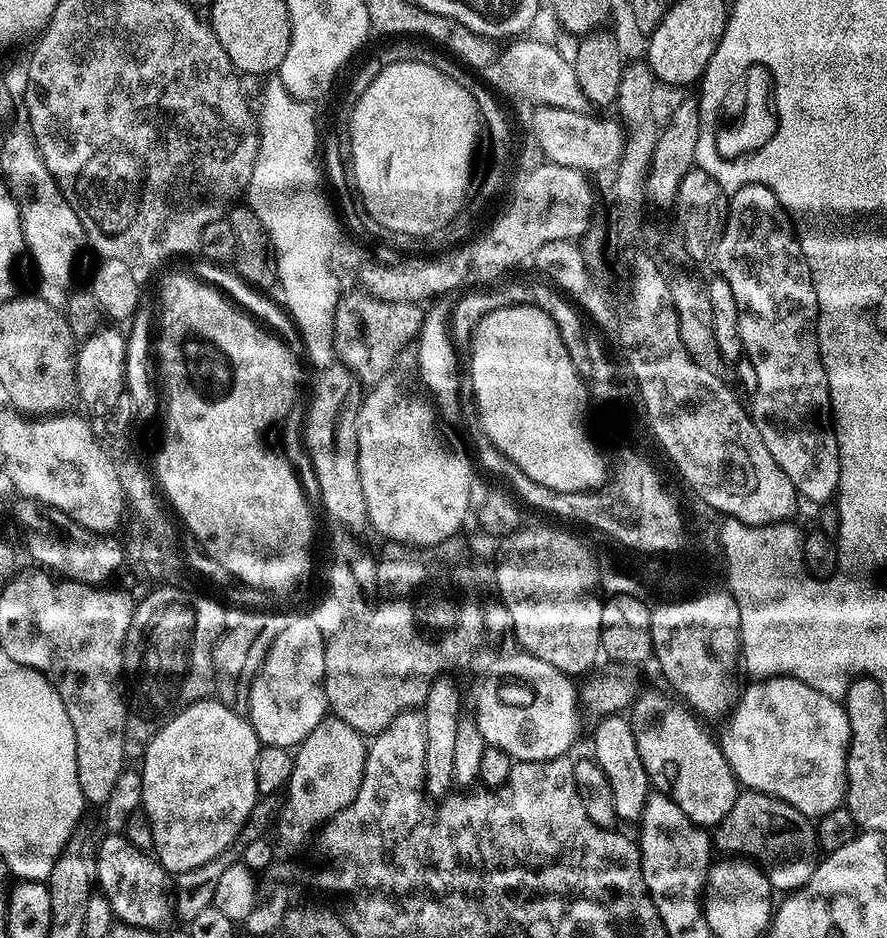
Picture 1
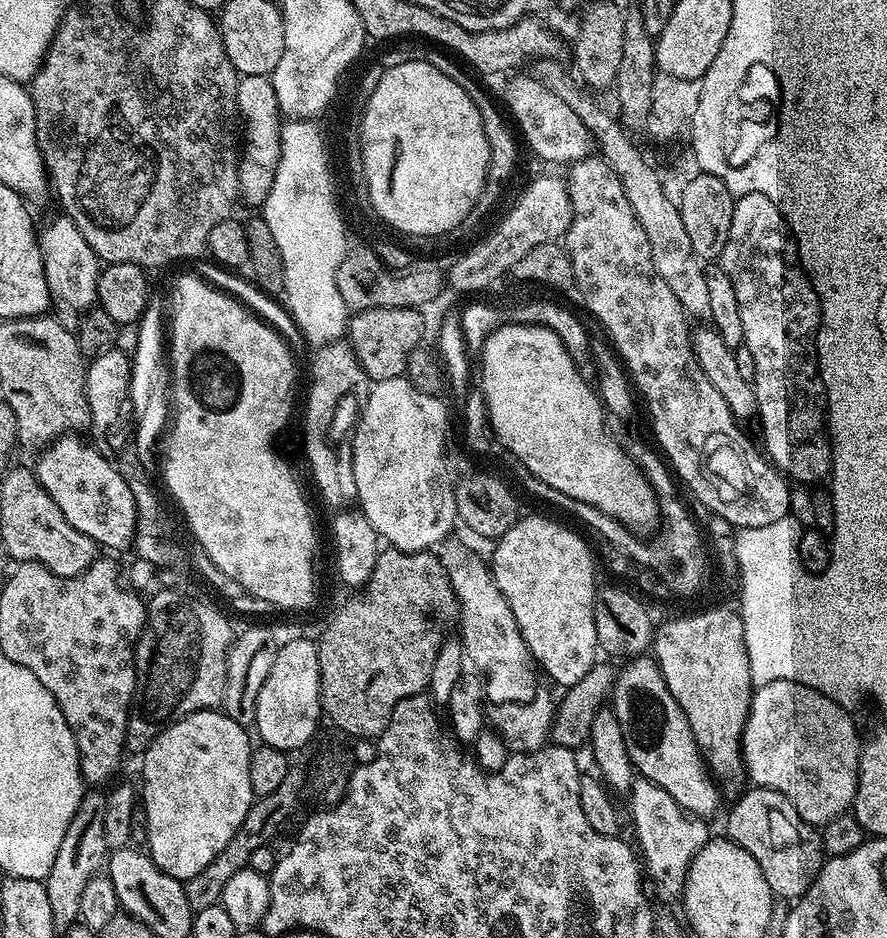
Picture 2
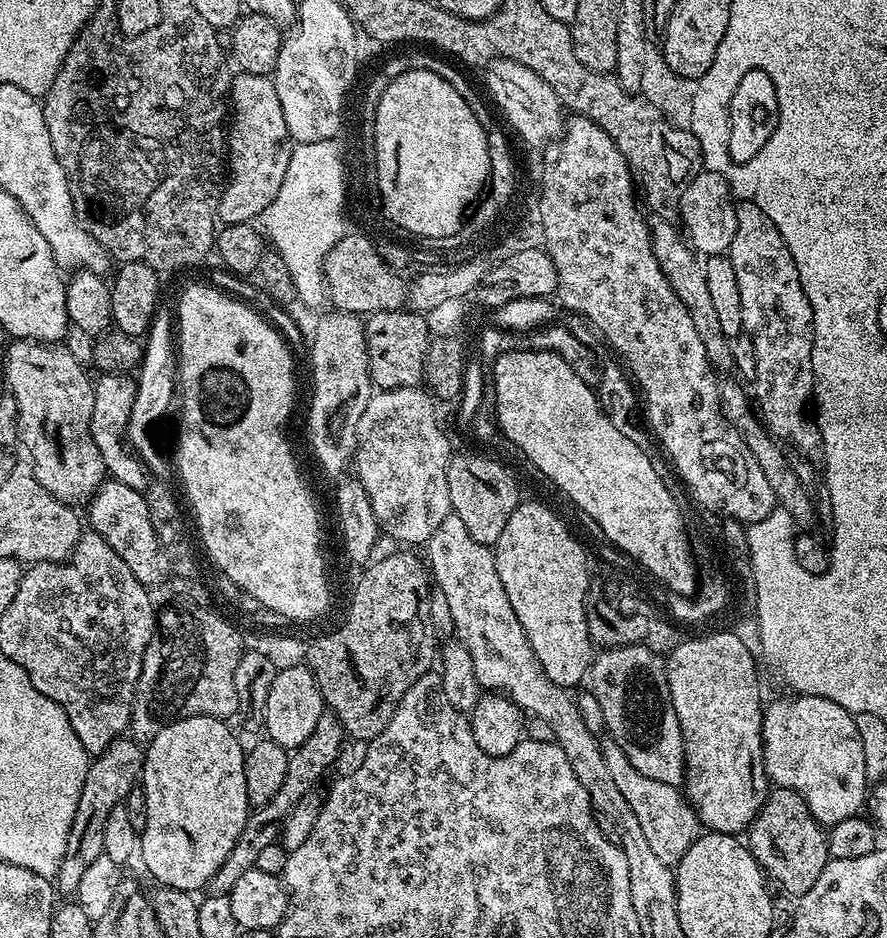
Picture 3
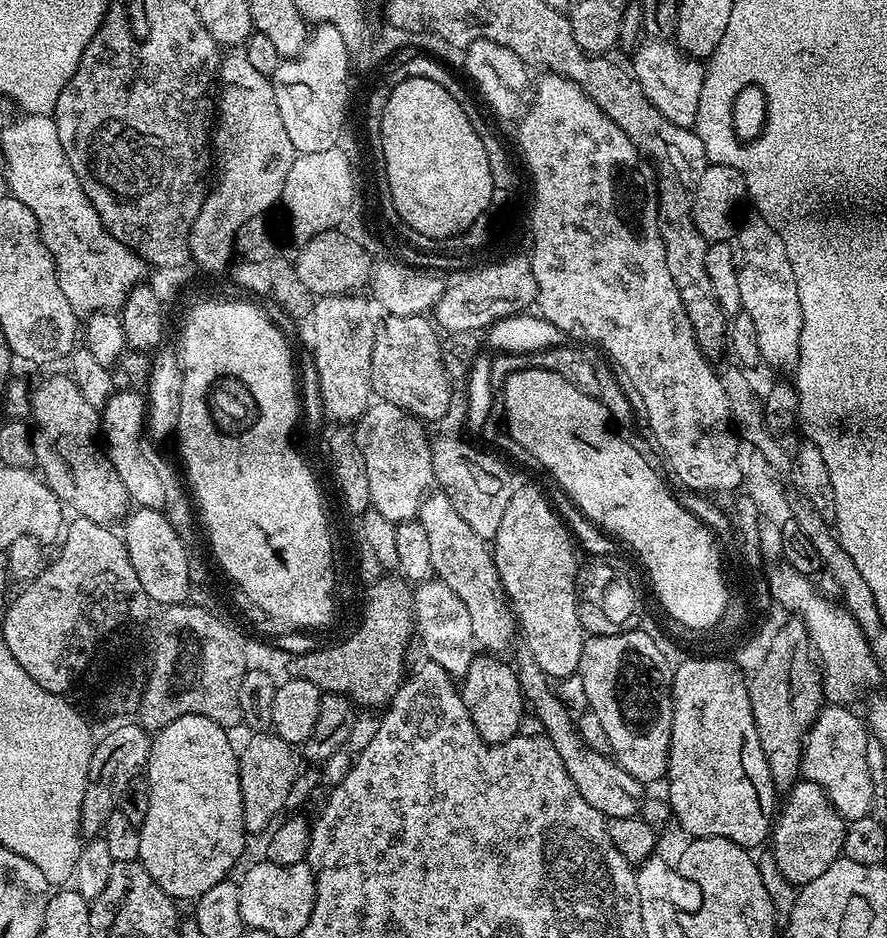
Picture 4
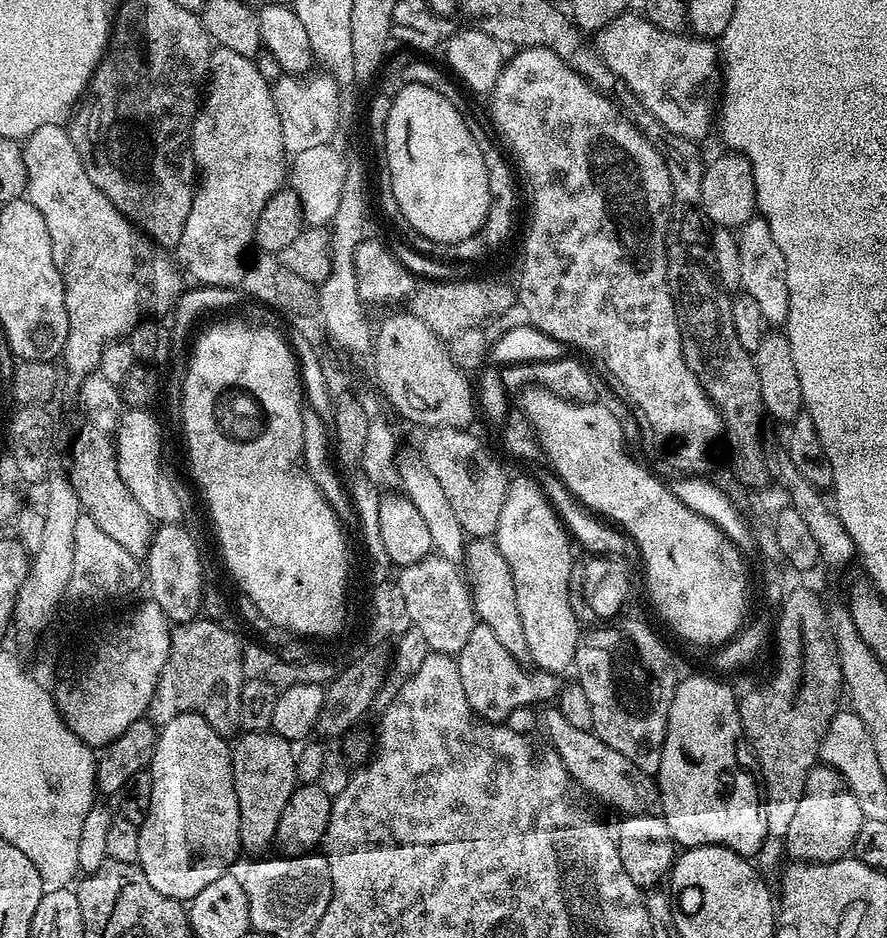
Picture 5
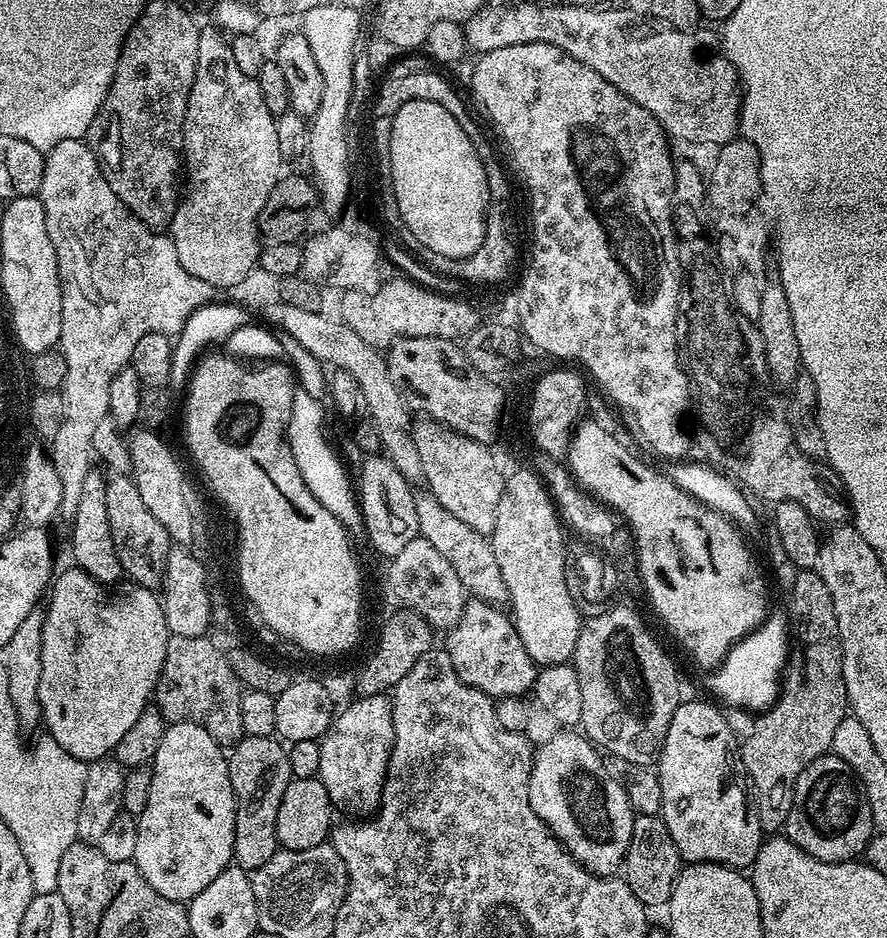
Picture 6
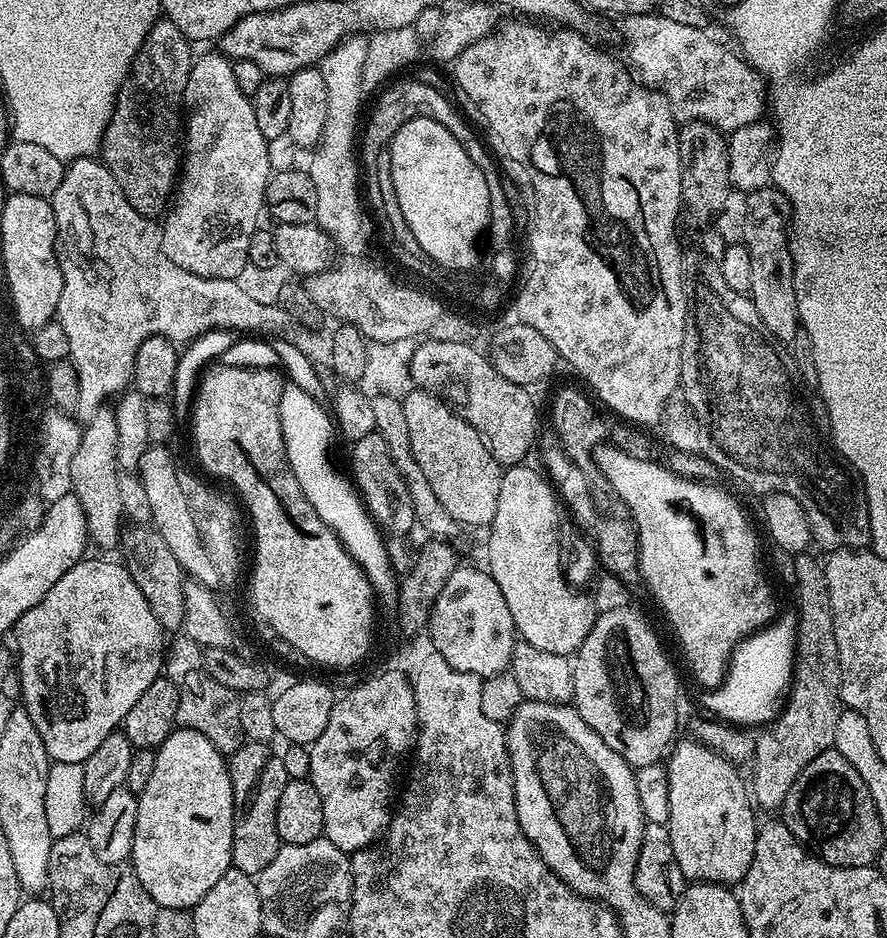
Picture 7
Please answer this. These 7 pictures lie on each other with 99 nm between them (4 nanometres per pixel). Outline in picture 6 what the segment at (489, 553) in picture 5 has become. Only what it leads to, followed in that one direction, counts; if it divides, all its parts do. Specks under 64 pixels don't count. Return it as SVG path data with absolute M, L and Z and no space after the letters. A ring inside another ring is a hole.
M427 490L415 493L415 504L419 535L426 538L443 557L447 558L447 561L454 567L454 572L458 574L465 591L475 599L497 606L505 605L508 601L508 591L502 577L502 570L499 569L498 558L495 557L491 539L455 517Z

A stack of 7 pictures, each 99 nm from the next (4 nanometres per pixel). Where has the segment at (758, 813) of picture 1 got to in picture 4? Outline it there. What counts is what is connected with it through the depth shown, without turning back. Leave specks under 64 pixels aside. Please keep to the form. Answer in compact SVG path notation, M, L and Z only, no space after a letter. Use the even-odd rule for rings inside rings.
M799 779L783 797L770 833L770 851L778 869L795 886L808 884L826 874L844 851L845 817L833 806L832 799L812 780Z

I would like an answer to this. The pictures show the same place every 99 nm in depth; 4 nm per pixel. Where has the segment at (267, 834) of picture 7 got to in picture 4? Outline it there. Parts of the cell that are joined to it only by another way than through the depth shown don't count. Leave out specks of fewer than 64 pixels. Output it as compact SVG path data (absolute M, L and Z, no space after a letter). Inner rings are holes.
M271 731L258 732L247 737L244 748L239 749L240 758L240 789L242 790L242 818L244 819L245 833L267 833L277 823L278 817L286 809L286 798L290 796L291 787L294 786L298 773L296 756L293 745L287 744L283 738Z

